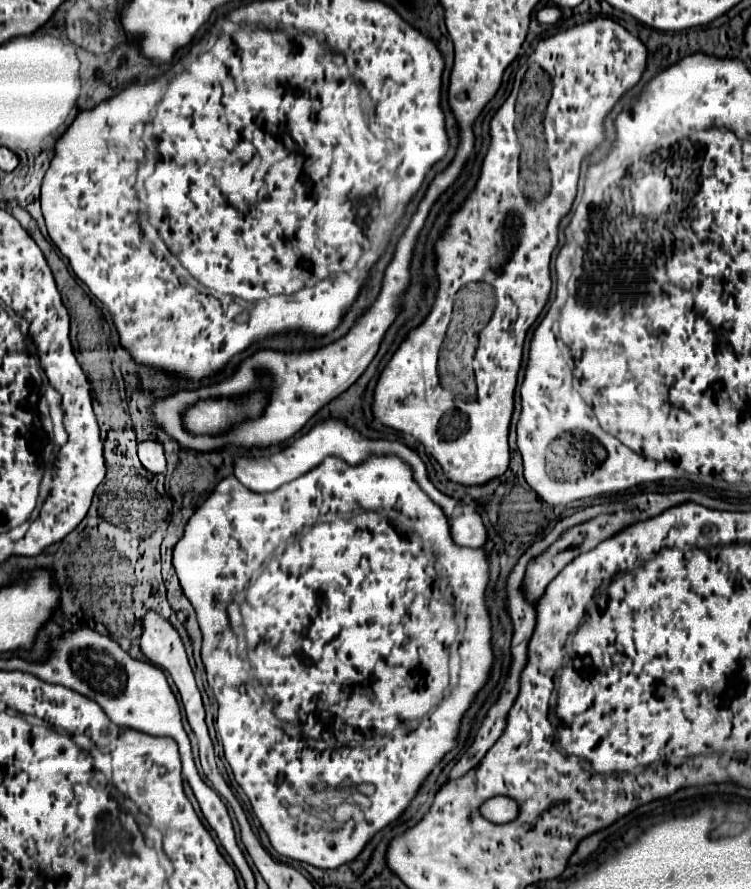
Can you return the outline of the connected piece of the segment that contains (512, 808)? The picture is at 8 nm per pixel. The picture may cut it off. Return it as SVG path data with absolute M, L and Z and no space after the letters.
M497 795L479 807L479 815L493 823L507 823L517 817L517 803L511 797Z

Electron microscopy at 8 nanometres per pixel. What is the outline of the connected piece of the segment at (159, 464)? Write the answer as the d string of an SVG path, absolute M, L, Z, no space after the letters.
M143 441L139 443L139 461L141 465L153 473L153 475L159 475L159 473L165 473L165 455L163 455L163 447L159 443L153 443L153 441Z

